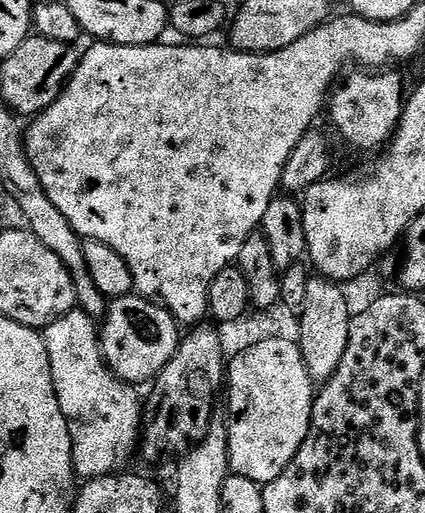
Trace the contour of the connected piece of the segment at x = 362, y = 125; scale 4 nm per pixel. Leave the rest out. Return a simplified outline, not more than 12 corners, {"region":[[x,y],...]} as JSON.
{"region":[[352,70],[332,124],[360,152],[383,149],[406,88],[396,70]]}

